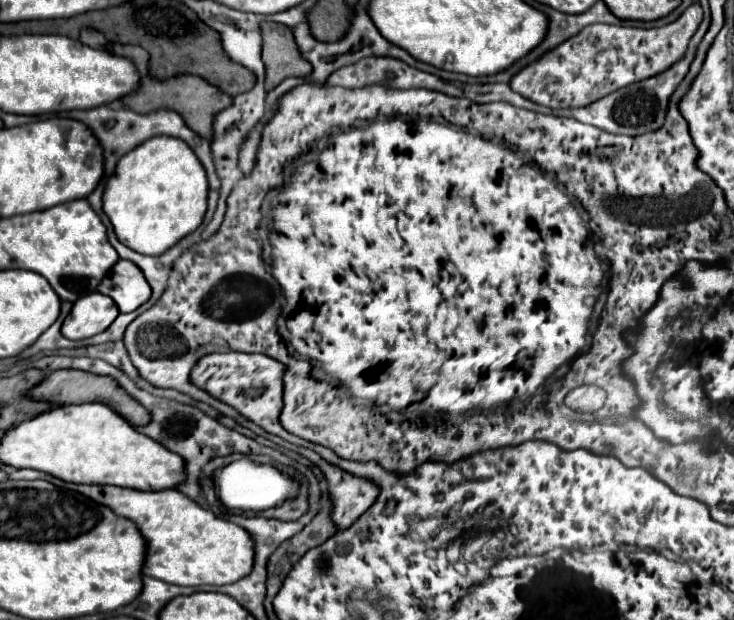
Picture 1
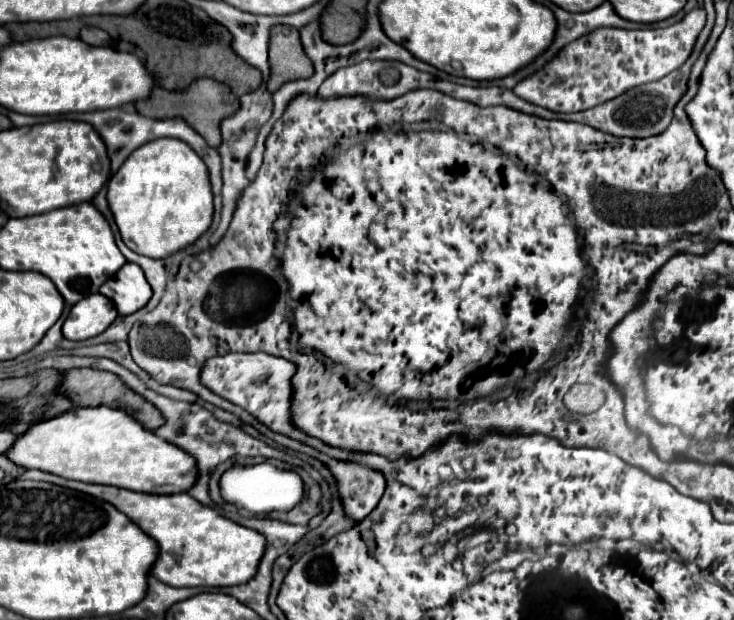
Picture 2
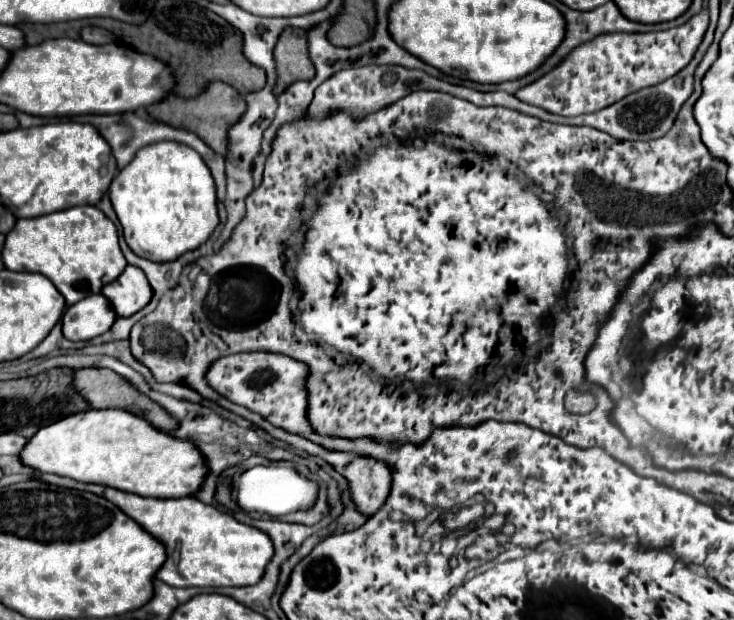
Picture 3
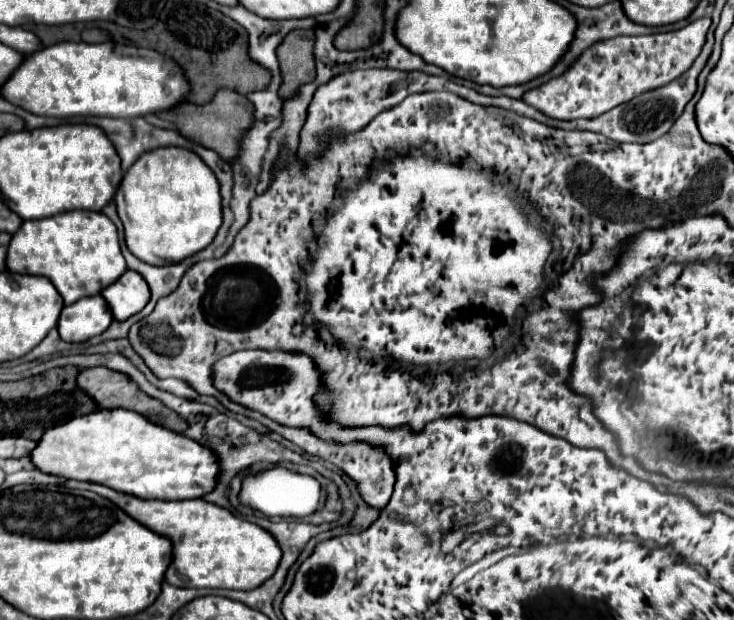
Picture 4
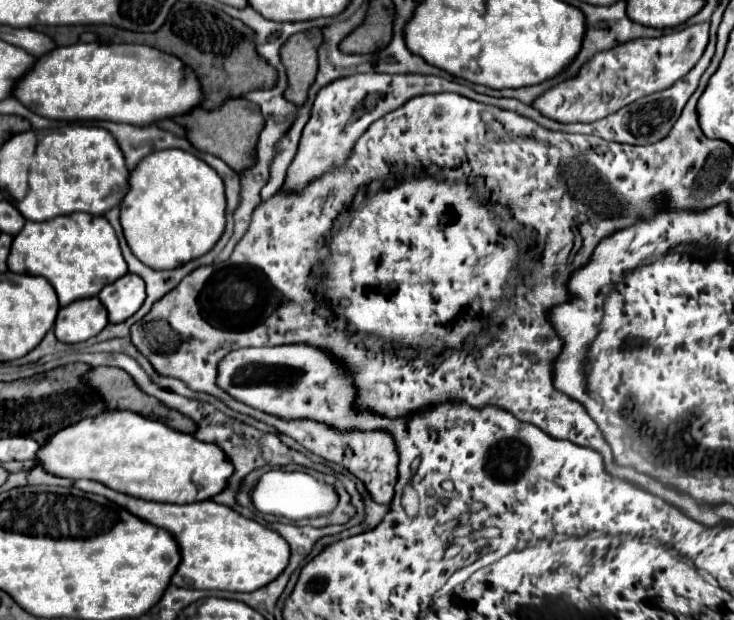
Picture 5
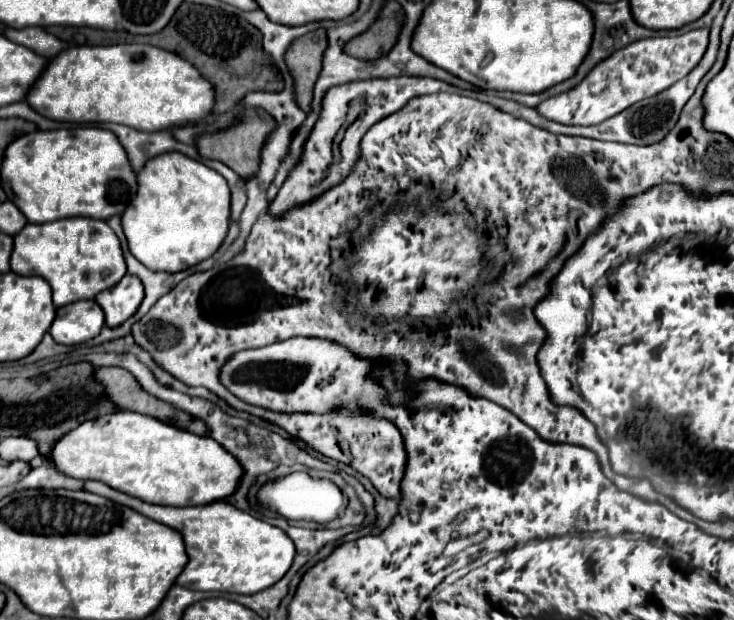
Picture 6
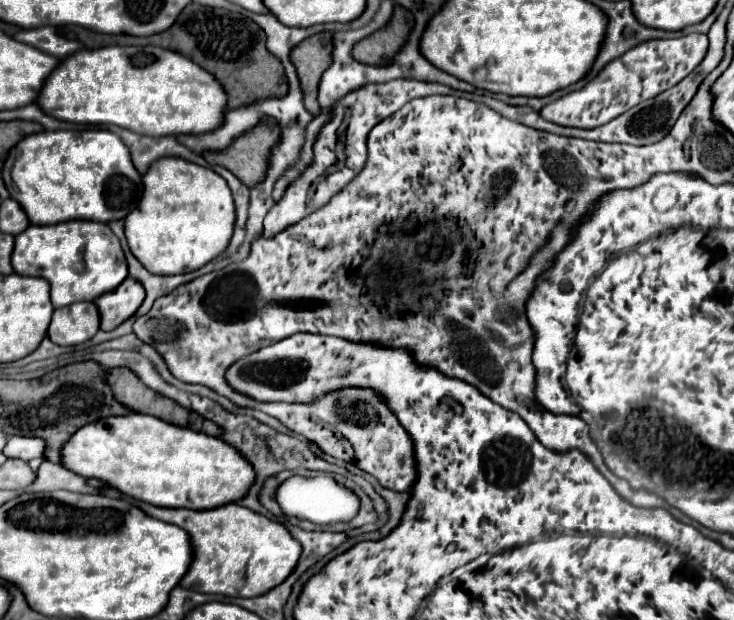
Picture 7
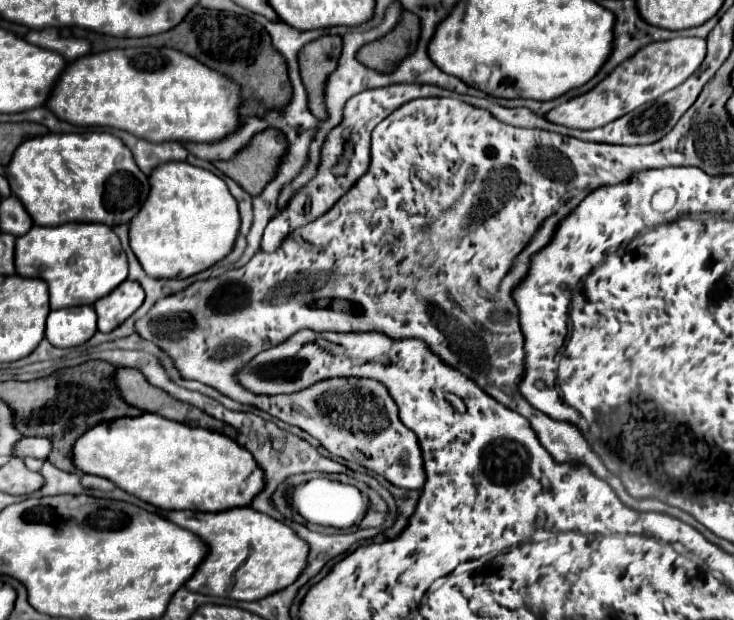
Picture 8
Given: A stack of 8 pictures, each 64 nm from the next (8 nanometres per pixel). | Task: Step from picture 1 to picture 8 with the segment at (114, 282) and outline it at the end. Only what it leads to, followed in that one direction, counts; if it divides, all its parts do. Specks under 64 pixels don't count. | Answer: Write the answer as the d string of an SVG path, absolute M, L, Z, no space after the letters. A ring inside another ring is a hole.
M124 280L114 292L100 298L94 308L98 314L98 330L112 332L126 318L130 318L144 302L144 290L138 282Z

